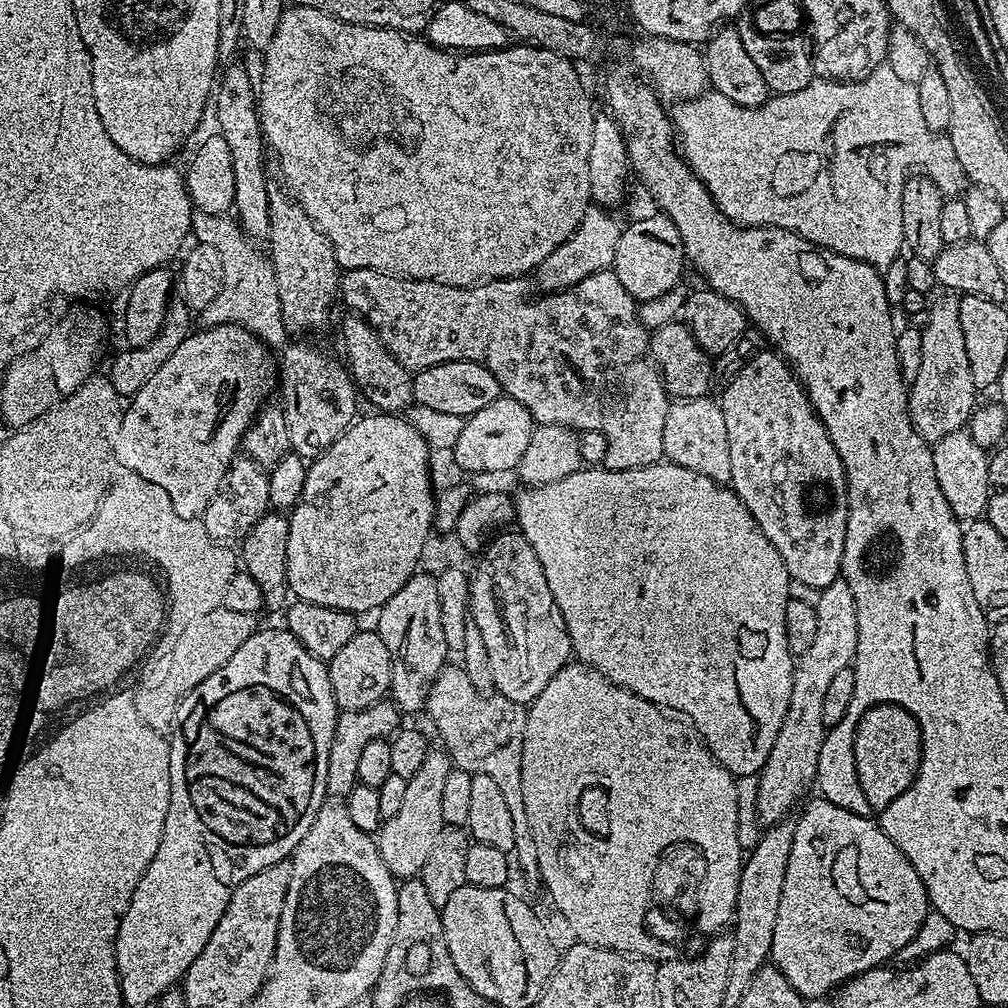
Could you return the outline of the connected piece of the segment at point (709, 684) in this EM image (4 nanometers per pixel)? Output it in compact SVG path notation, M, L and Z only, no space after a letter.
M671 462L613 472L603 466L588 466L558 482L528 486L523 490L525 492L514 500L514 520L520 523L519 535L528 541L538 562L542 562L552 603L572 643L572 656L579 663L591 666L614 686L646 698L646 702L661 710L679 714L704 741L712 757L733 776L756 776L782 726L792 689L794 656L788 651L788 639L784 637L784 607L790 599L790 577L778 550L774 550L766 534L762 534L739 495L731 487L715 484L706 474Z

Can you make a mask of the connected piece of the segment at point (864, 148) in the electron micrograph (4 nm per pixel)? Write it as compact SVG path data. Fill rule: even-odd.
M873 69L864 79L849 80L847 82L814 78L802 90L773 95L759 108L739 108L736 114L742 120L742 124L738 124L738 128L734 128L732 142L730 140L726 140L726 142L714 142L714 140L708 142L706 140L708 138L706 126L716 124L714 116L717 113L721 116L733 115L736 107L726 98L726 94L718 94L714 90L705 91L703 95L697 96L694 100L686 100L682 104L675 105L674 118L684 120L686 136L690 138L690 134L702 132L702 138L704 138L704 146L688 146L687 150L686 146L678 146L679 151L682 153L688 167L691 168L692 173L708 187L708 193L712 195L713 202L734 223L741 226L785 228L791 232L796 232L802 238L806 238L811 244L818 244L821 248L828 248L832 252L837 252L843 256L864 261L875 268L876 271L886 272L900 250L903 251L905 245L904 235L902 234L902 190L904 189L904 181L908 179L910 173L916 169L922 170L923 175L928 176L935 182L945 197L948 198L963 193L966 188L966 177L962 172L962 162L958 162L958 154L954 154L952 140L946 134L930 130L930 126L926 126L926 118L922 118L919 87L910 82L902 82L902 78L898 78L898 74L892 76L892 73L894 73L894 70L891 72L878 72ZM868 84L876 84L876 88L872 88L872 92L868 92Z

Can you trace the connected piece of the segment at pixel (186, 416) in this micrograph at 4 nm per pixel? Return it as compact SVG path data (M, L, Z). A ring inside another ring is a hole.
M227 326L201 333L201 336L189 335L187 342L167 353L165 364L151 373L153 376L137 390L132 405L118 420L123 429L117 450L123 460L122 466L137 469L143 480L162 486L174 510L187 520L203 517L214 493L225 483L228 468L237 459L239 452L236 451L242 447L244 435L278 384L273 353L247 329Z

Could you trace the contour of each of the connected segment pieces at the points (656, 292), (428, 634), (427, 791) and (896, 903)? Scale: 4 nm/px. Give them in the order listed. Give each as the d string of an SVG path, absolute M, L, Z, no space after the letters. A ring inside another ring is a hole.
M655 215L644 216L641 220L634 221L629 228L627 225L618 238L614 271L628 293L638 302L653 300L677 287L680 271L686 268L678 226L674 226L674 222L666 215Z
M425 572L413 573L402 590L379 609L376 618L376 631L384 643L393 644L402 634L402 648L392 661L391 703L404 714L423 713L428 689L449 663L450 658L450 651L443 637L436 576ZM401 628L404 628L404 633L400 633Z
M443 747L428 748L418 772L410 777L403 795L402 806L393 817L385 819L375 837L382 862L393 878L416 878L426 866L426 857L434 846L434 838L446 827L442 818L442 790L454 765Z
M815 799L809 802L808 809L796 820L793 845L790 846L787 864L784 865L776 940L789 940L796 944L799 940L812 939L808 948L812 951L812 960L817 970L824 976L794 976L792 963L796 960L796 952L792 948L776 946L771 954L776 967L788 977L790 986L801 998L824 996L837 987L836 980L847 982L853 976L860 976L863 972L891 961L888 960L891 956L895 957L911 945L930 911L928 889L921 882L920 875L903 847L900 849L872 818L839 808L829 800Z

